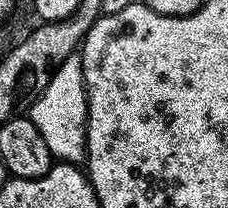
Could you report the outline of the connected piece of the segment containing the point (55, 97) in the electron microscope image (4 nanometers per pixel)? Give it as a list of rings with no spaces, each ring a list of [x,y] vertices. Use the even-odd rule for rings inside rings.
[[[76,51],[52,70],[45,89],[36,95],[27,109],[27,115],[33,120],[35,127],[39,127],[39,135],[47,139],[47,147],[58,162],[78,167],[85,165],[85,120],[88,106],[83,63],[80,52]]]

